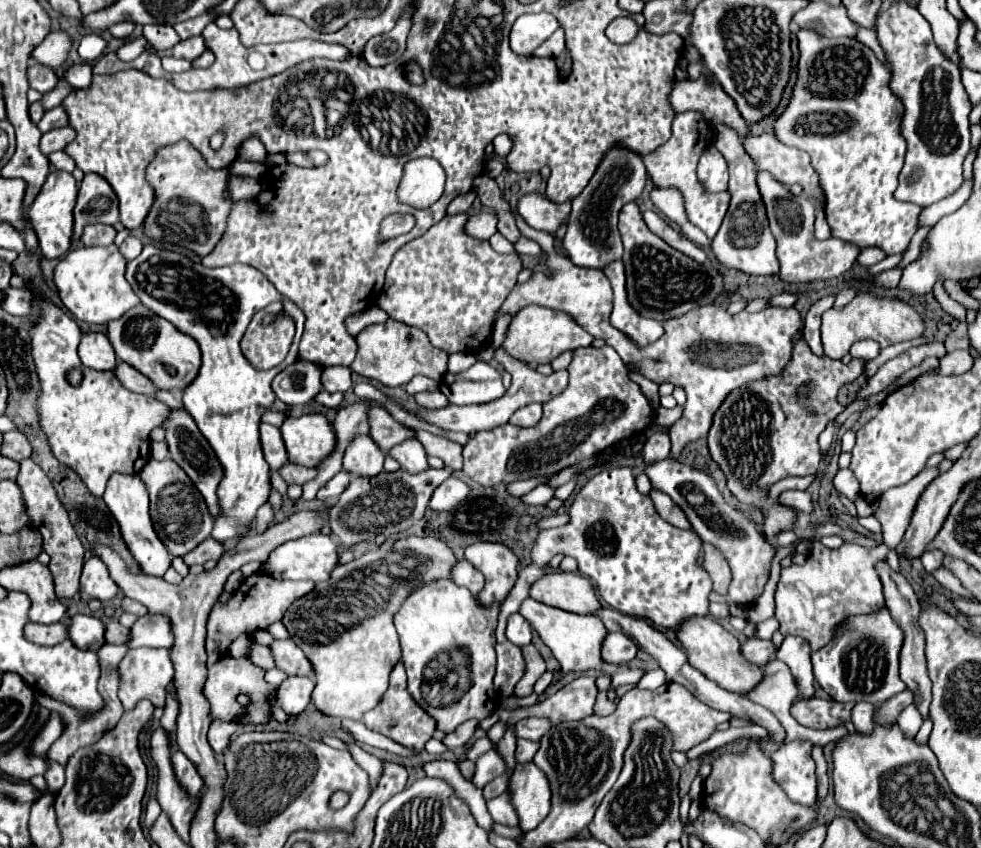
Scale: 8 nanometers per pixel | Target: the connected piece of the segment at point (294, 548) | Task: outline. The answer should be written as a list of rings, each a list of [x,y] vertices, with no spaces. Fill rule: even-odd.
[[[315,533],[315,535],[305,535],[299,539],[285,541],[277,549],[273,549],[273,553],[261,565],[261,571],[277,579],[293,579],[293,581],[311,579],[319,583],[329,579],[329,573],[333,571],[335,565],[337,565],[337,543],[333,543],[333,539],[323,533]]]

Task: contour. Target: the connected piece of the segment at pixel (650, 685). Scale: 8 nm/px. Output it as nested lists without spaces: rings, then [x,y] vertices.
[[[655,669],[655,671],[647,671],[643,675],[643,679],[639,681],[639,689],[657,689],[665,683],[665,671],[663,669]]]

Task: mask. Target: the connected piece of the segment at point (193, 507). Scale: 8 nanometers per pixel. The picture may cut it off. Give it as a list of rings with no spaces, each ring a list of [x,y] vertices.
[[[149,461],[145,469],[139,473],[139,477],[145,481],[145,487],[149,491],[151,521],[155,533],[173,557],[185,557],[211,535],[213,515],[209,513],[201,493],[197,493],[197,487],[189,481],[185,471],[175,461]]]

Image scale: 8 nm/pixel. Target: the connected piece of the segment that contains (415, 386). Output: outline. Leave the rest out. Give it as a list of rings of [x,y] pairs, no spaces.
[[[415,377],[405,389],[407,389],[407,393],[415,395],[419,391],[437,391],[439,389],[439,383],[433,381],[433,379],[427,379],[427,377]]]

